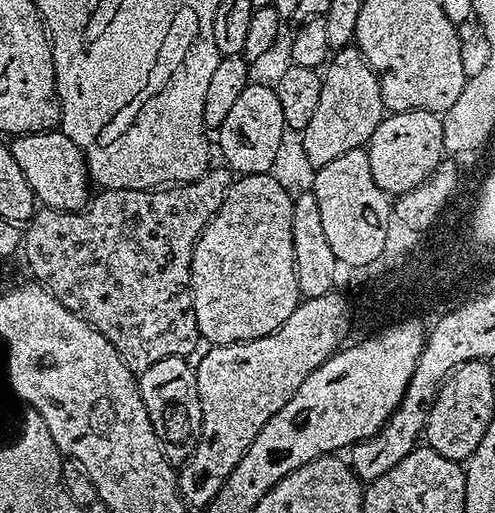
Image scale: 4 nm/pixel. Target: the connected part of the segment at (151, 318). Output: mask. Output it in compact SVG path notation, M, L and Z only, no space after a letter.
M213 166L189 183L165 185L151 191L139 191L138 189L114 189L109 191L104 189L96 193L100 195L93 194L80 211L55 211L53 208L41 206L28 220L22 231L22 255L24 251L24 259L28 262L28 271L32 274L29 276L41 287L45 287L67 311L74 313L79 319L86 320L95 331L102 333L102 337L110 340L116 352L123 355L125 360L144 359L143 361L155 361L166 357L191 356L191 351L199 343L202 343L202 336L198 329L198 321L192 304L192 254L197 241L200 240L200 234L204 232L208 222L218 213L226 193L231 189L234 182L233 172L227 166L219 166Z

